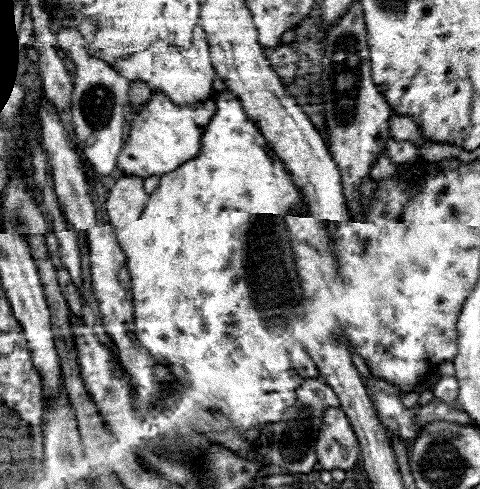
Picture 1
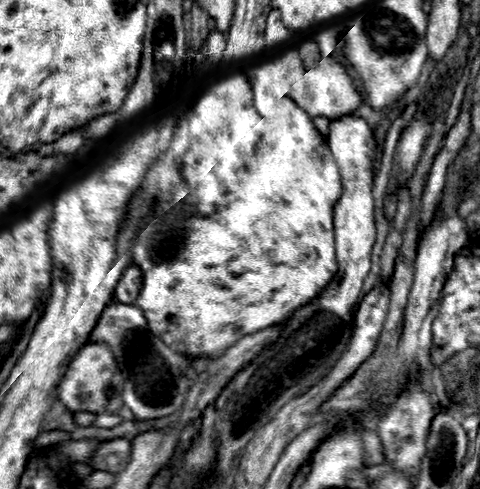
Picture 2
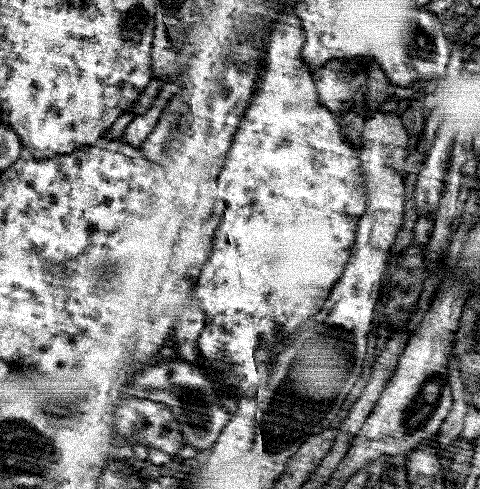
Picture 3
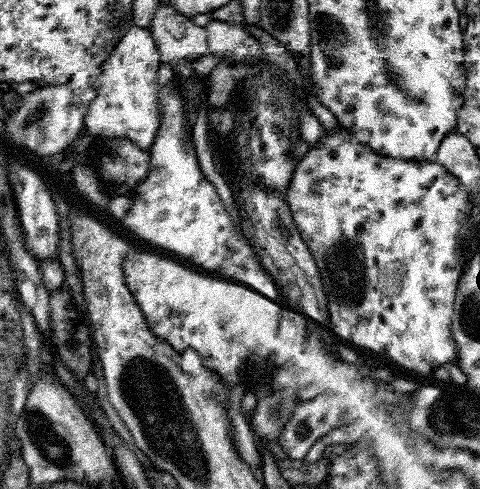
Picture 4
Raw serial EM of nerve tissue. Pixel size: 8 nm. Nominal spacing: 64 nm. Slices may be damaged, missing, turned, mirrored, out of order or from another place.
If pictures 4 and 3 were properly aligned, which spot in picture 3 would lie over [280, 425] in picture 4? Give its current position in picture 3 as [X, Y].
[191, 423]

